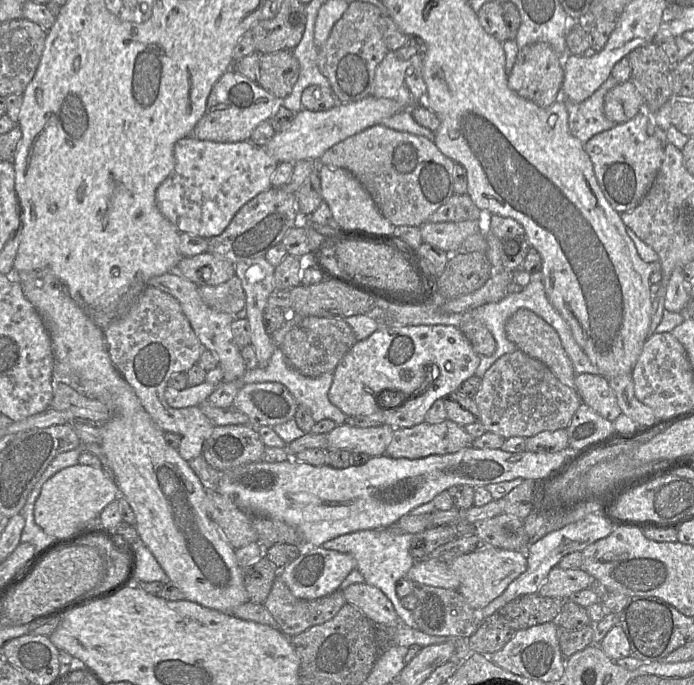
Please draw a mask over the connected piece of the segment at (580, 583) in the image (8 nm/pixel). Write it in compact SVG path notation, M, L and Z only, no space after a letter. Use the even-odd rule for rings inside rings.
M557 565L549 572L539 593L545 597L569 600L574 593L592 587L595 582L595 578L582 568L562 569Z

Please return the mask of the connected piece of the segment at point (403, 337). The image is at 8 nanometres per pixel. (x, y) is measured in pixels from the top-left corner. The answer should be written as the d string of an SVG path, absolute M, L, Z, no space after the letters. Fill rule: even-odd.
M379 323L379 328L374 333L358 341L339 362L333 372L328 398L346 416L370 416L371 419L393 429L410 428L425 421L428 410L437 399L444 399L456 392L465 380L475 375L479 363L480 356L474 352L461 330L455 326L388 327L388 324ZM388 396L395 397L388 400L392 405L389 410L383 408L380 403L380 400L383 401L383 398Z

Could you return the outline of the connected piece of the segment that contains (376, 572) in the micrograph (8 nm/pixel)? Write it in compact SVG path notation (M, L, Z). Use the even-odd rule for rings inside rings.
M391 529L363 530L338 536L326 541L322 547L351 555L356 560L356 569L363 575L365 582L379 588L388 597L403 624L417 629L413 612L403 606L396 593L397 582L407 577L414 564L410 554L412 537L411 533Z

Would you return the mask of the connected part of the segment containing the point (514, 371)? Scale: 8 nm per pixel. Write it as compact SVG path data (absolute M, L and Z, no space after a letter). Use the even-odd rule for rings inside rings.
M518 349L501 356L485 372L474 401L485 430L505 440L515 436L530 438L543 431L567 429L582 403L577 391L559 381L543 363Z

